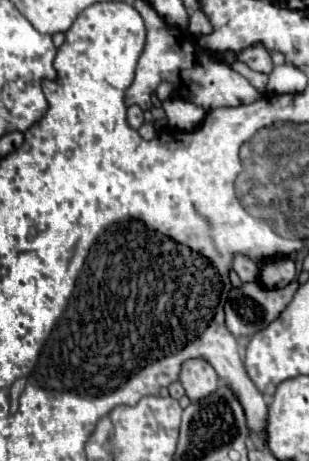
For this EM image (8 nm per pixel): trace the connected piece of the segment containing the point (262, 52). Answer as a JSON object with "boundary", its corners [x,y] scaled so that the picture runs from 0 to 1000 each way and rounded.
{"boundary":[[[825,93],[825,98],[799,102],[799,106],[786,106],[767,119],[767,128],[786,132],[786,137],[799,137],[825,154],[845,154],[845,158],[877,158],[877,150],[883,150],[877,115],[845,93]]]}

